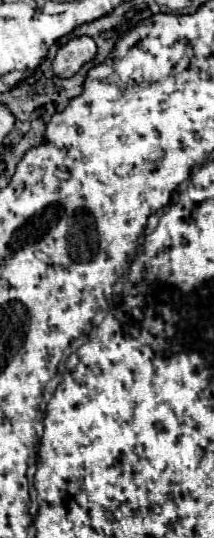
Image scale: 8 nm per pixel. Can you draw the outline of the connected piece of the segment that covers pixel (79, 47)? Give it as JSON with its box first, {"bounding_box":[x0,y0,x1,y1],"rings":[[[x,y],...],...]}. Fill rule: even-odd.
{"bounding_box":[53,36,97,78],"rings":[[[81,36],[81,38],[73,38],[69,40],[63,48],[59,48],[53,66],[55,66],[55,74],[59,78],[71,78],[73,74],[77,74],[81,70],[81,66],[85,62],[91,62],[97,54],[97,46],[91,38]]]}

